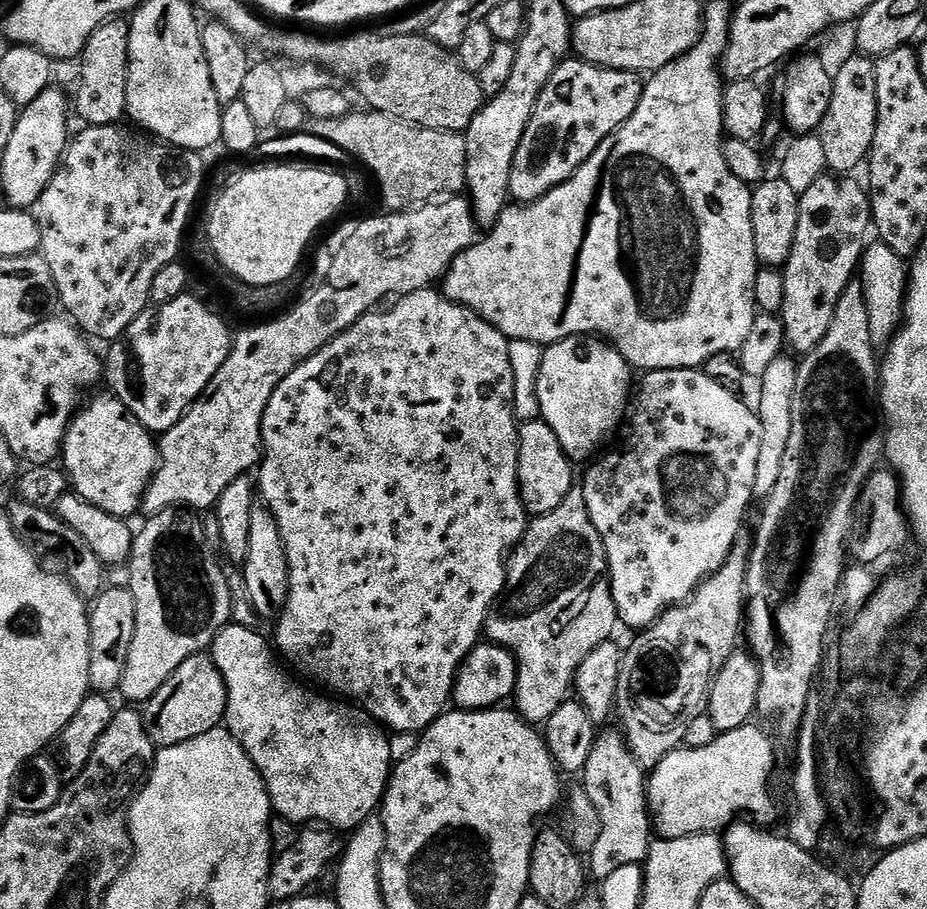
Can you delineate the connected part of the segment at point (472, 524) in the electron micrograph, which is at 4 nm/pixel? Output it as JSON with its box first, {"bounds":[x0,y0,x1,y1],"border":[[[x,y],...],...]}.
{"bounds":[258,287,530,734],"border":[[[435,287],[423,288],[417,292],[401,296],[393,304],[396,304],[393,308],[385,307],[383,310],[373,310],[358,322],[354,322],[354,326],[347,328],[341,336],[333,338],[325,348],[315,352],[310,359],[303,360],[283,380],[278,386],[278,390],[274,390],[274,394],[266,406],[266,414],[262,418],[264,450],[258,465],[258,473],[260,472],[260,480],[258,476],[258,496],[262,501],[263,507],[272,512],[272,516],[278,524],[278,530],[282,534],[282,542],[286,550],[286,562],[288,563],[288,601],[284,607],[284,613],[278,617],[274,624],[274,627],[276,627],[274,644],[278,649],[279,655],[285,661],[288,659],[301,672],[299,675],[305,681],[313,680],[313,682],[308,682],[313,685],[321,684],[322,687],[329,688],[329,690],[324,689],[329,693],[335,694],[345,701],[355,702],[377,724],[385,729],[391,730],[393,733],[415,732],[423,734],[438,717],[444,715],[452,699],[452,687],[456,681],[457,670],[462,666],[462,662],[467,656],[475,650],[476,645],[481,643],[482,637],[485,635],[484,623],[488,620],[488,611],[500,599],[504,590],[504,580],[508,576],[506,565],[510,559],[510,553],[524,536],[524,532],[530,523],[530,517],[524,510],[524,503],[520,497],[520,483],[518,482],[520,430],[516,411],[512,408],[512,403],[514,402],[514,370],[510,370],[508,337],[503,336],[494,326],[490,326],[490,322],[486,322],[478,314],[474,314],[474,310],[470,310],[461,304],[450,302],[445,298],[443,291],[437,290]]]}

